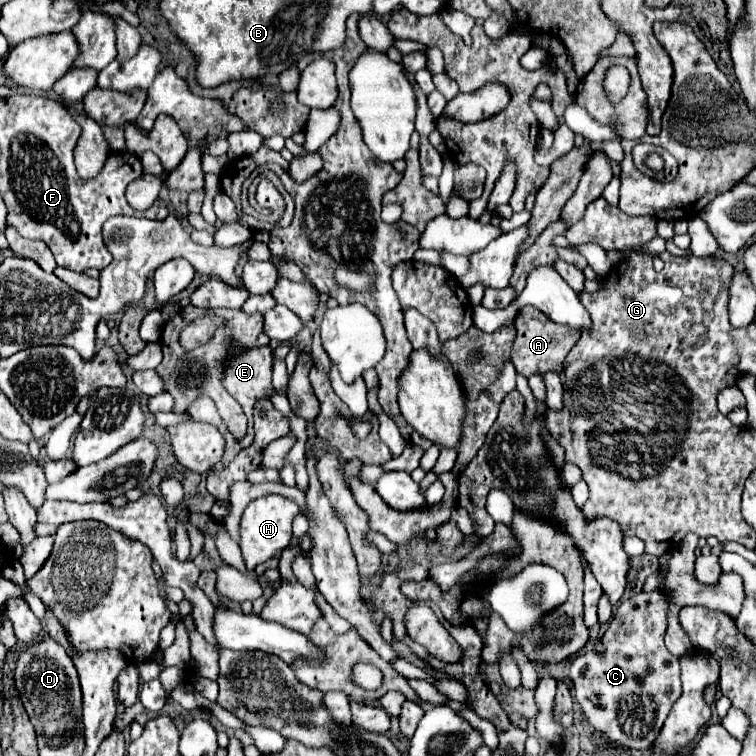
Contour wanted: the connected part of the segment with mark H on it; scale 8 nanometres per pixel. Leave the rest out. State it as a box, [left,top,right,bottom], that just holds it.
[241,494,301,570]

